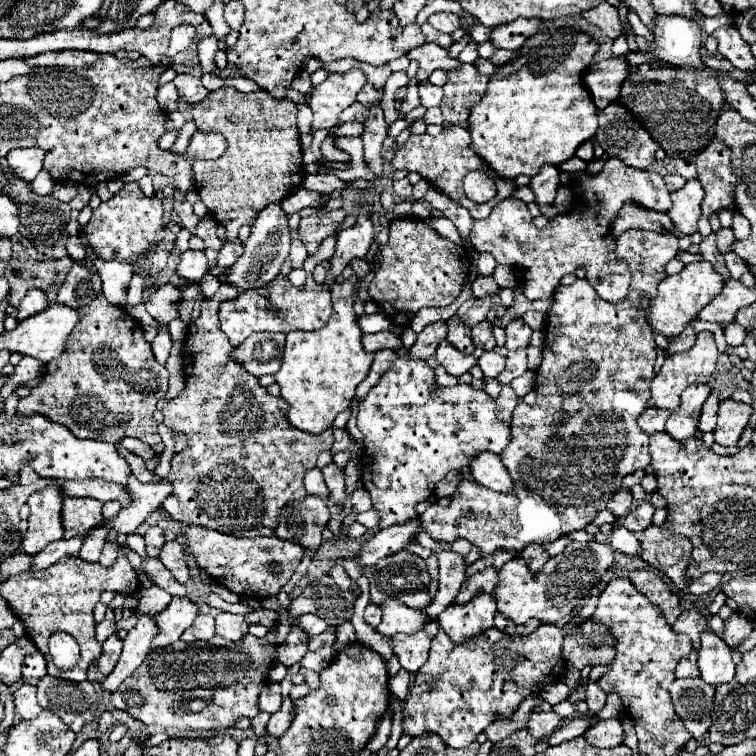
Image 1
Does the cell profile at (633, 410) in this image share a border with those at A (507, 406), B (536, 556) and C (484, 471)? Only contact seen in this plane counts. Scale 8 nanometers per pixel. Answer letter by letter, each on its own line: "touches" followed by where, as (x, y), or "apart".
A: touches (512, 413)
B: touches (530, 544)
C: touches (493, 489)

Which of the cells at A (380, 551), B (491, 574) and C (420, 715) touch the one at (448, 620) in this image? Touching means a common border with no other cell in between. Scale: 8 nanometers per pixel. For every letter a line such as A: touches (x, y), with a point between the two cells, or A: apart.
A: apart
B: touches (472, 597)
C: touches (466, 638)

